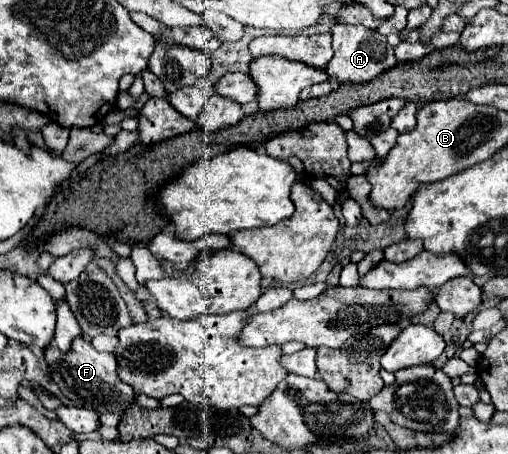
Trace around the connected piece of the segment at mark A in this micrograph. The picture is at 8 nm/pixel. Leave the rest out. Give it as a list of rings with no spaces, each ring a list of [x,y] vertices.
[[[336,24],[332,28],[332,36],[334,56],[328,62],[326,72],[330,78],[336,78],[338,82],[368,82],[378,74],[386,72],[388,68],[396,66],[394,48],[386,42],[386,36],[382,36],[376,30],[370,30],[362,24]]]

